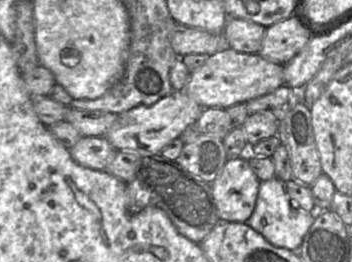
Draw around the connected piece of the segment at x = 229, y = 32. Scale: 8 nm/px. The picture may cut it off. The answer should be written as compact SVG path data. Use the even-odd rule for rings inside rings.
M228 17L223 30L225 43L231 49L249 54L259 54L266 27L249 20Z

